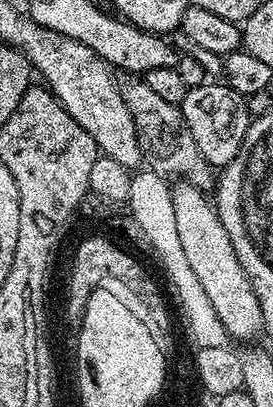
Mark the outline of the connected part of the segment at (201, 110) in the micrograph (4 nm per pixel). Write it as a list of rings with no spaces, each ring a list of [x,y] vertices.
[[[207,83],[187,89],[180,108],[188,131],[192,131],[192,139],[196,139],[196,147],[200,147],[200,155],[204,155],[209,165],[225,167],[232,163],[232,159],[236,159],[244,143],[244,135],[250,126],[252,114],[247,102],[229,85]]]

